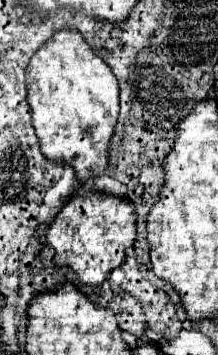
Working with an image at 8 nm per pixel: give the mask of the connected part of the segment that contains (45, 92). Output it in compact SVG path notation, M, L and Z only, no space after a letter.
M57 30L33 54L27 66L27 102L41 152L49 160L71 164L83 182L107 170L107 146L119 116L119 84L79 30Z

